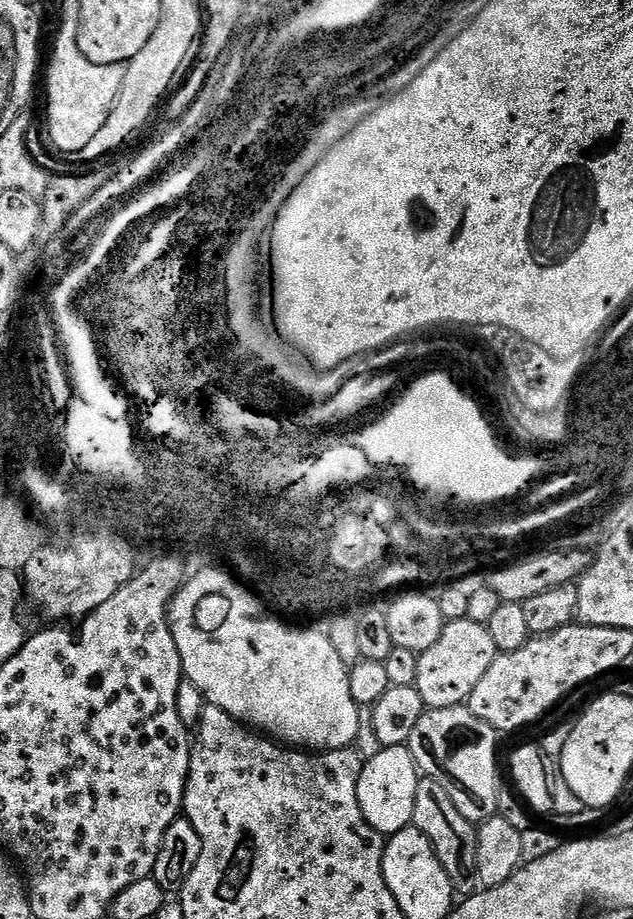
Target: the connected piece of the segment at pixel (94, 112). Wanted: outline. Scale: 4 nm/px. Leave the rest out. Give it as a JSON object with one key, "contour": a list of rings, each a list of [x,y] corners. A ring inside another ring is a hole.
{"contour":[[[59,14],[56,41],[52,44],[52,61],[48,64],[48,136],[52,144],[60,152],[74,154],[102,130],[110,110],[118,96],[118,90],[122,88],[125,65],[123,64],[99,64],[90,62],[80,53],[80,47],[76,41],[76,27],[68,24],[68,16]]]}

